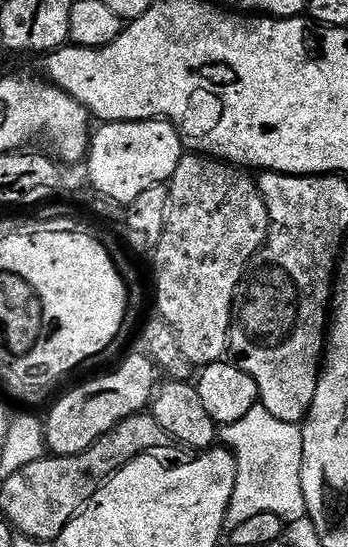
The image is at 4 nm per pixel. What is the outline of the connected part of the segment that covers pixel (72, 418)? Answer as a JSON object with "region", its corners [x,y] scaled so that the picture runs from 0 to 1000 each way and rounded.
{"region":[[[425,649],[371,651],[328,680],[313,680],[305,687],[279,687],[270,695],[256,695],[247,702],[233,702],[224,709],[210,709],[152,748],[141,753],[141,762],[126,762],[129,777],[129,815],[155,834],[213,834],[239,823],[250,823],[287,797],[307,793],[333,779],[345,768],[359,768],[368,761],[385,761],[394,753],[414,753],[431,744],[454,707],[457,675]]]}

